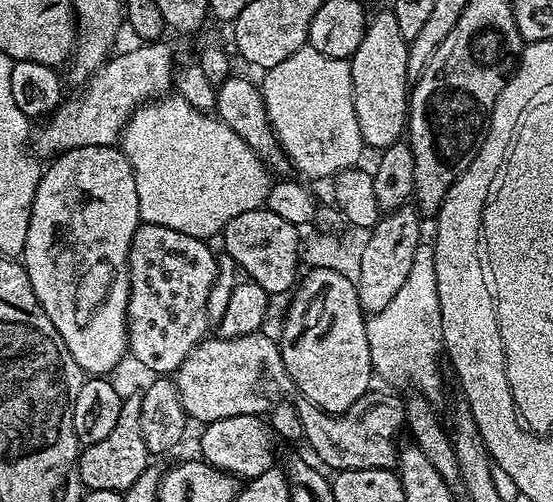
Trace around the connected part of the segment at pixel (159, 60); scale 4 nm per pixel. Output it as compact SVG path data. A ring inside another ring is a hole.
M164 42L137 45L134 51L114 54L105 60L81 92L77 107L69 101L48 116L36 128L31 139L31 147L36 154L56 157L65 151L74 151L76 147L111 147L120 140L125 124L133 117L133 112L142 103L168 96L171 91L171 76L175 63L169 60L169 51Z

